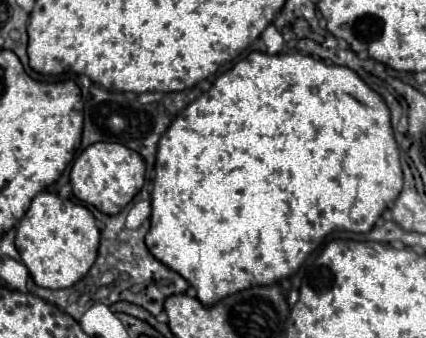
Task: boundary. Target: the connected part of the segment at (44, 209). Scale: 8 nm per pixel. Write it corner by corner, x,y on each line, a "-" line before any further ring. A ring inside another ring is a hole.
48,191
34,197
16,231
16,247
22,263
28,267
36,285
46,289
66,289
80,281
96,261
98,243
100,231
94,215
84,205
60,199

